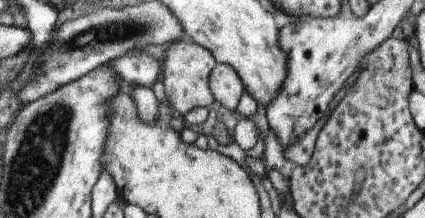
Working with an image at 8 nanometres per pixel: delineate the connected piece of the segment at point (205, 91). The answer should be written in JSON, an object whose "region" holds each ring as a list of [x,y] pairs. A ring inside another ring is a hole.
{"region":[[[182,38],[165,49],[165,59],[161,66],[165,97],[171,107],[183,116],[195,107],[211,108],[215,103],[209,90],[209,73],[215,67],[215,59],[201,46]]]}

